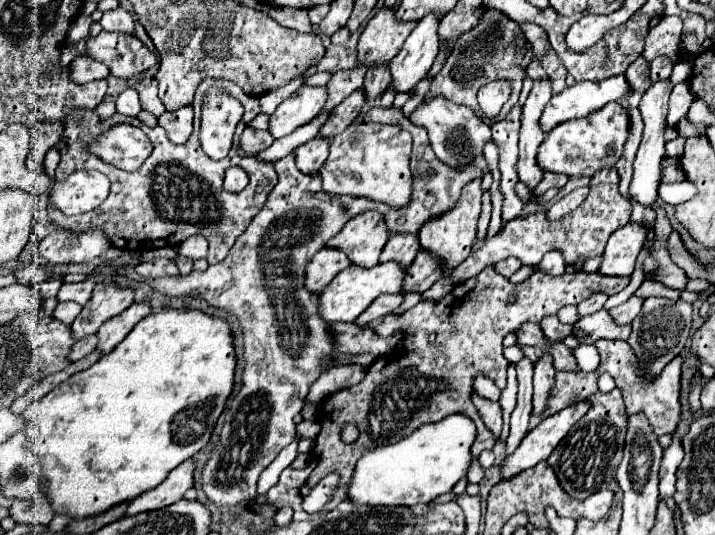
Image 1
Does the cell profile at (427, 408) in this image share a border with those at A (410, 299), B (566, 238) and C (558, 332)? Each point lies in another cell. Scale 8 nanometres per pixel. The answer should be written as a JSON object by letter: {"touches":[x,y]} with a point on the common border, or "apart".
{"A":{"touches":[407,310]},"B":{"touches":[474,275]},"C":{"touches":[545,316]}}

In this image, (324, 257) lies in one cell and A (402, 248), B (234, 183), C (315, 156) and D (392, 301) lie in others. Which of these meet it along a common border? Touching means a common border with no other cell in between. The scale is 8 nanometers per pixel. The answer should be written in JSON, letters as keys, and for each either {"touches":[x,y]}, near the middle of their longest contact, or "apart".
{"A":"apart","B":"apart","C":"apart","D":"apart"}

